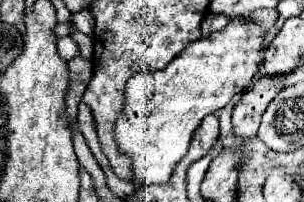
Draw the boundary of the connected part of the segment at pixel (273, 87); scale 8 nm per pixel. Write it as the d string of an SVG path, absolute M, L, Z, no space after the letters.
M265 76L241 96L233 110L233 130L239 138L251 138L257 134L265 108L281 88L281 76Z

